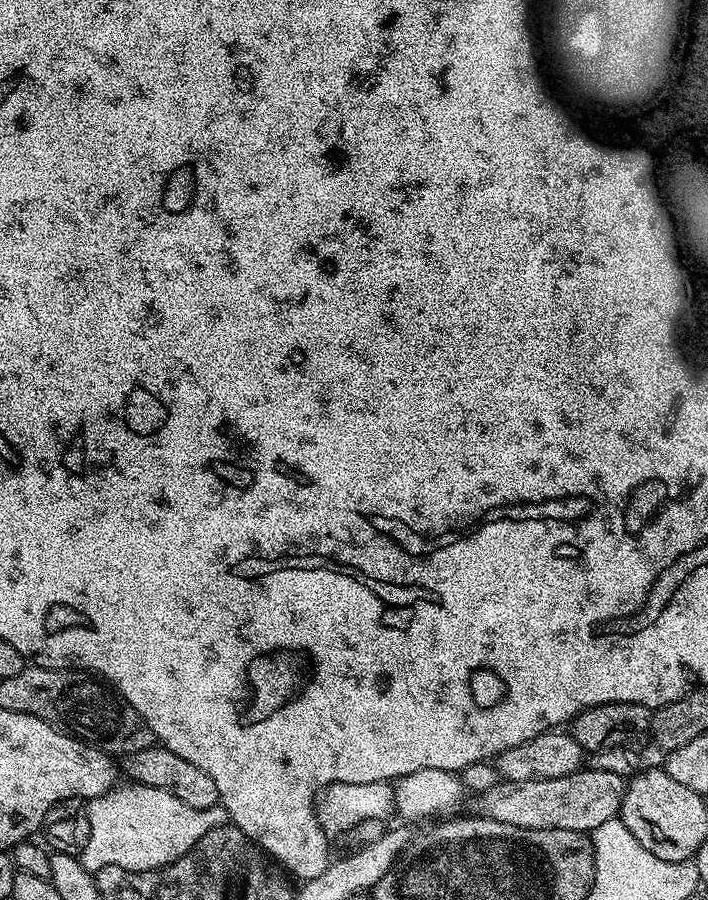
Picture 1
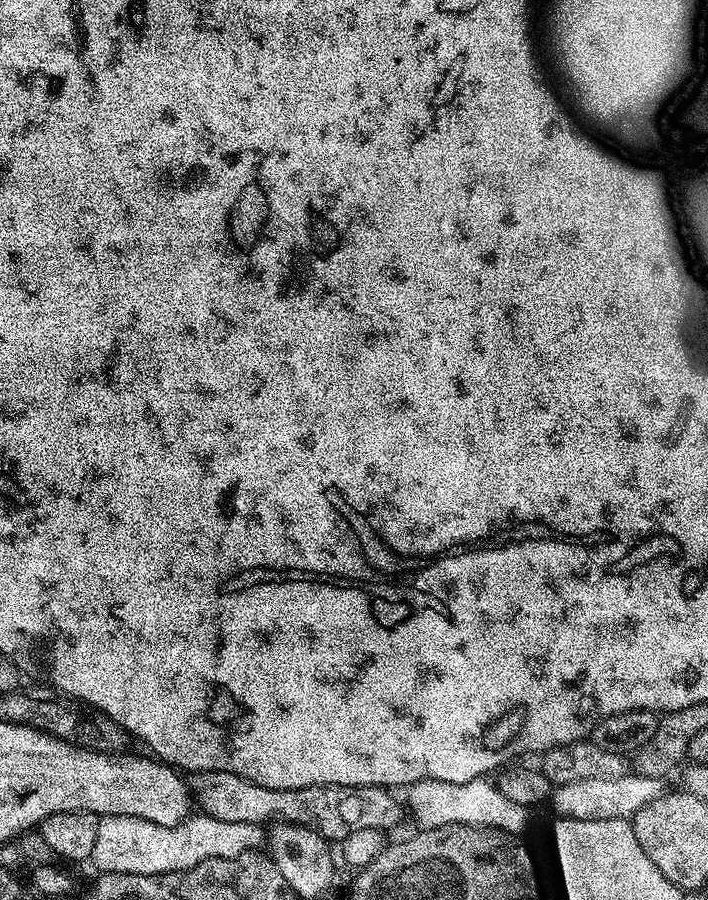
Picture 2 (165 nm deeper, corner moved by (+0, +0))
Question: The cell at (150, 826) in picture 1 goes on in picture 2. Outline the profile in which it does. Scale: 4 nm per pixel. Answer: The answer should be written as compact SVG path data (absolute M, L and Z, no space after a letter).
M189 814L183 821L174 825L159 825L158 822L133 816L105 816L98 826L98 842L94 842L90 864L91 867L96 867L97 873L177 872L198 866L198 862L204 859L234 858L244 851L259 849L265 840L265 829L259 824L218 822L218 818L203 814Z

